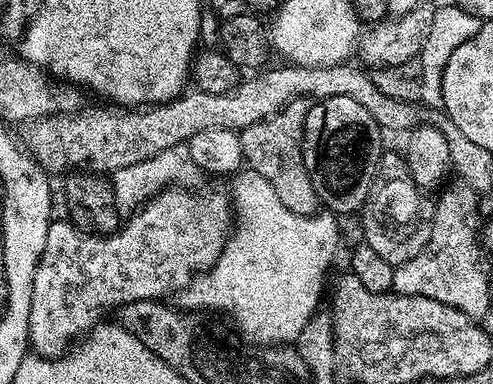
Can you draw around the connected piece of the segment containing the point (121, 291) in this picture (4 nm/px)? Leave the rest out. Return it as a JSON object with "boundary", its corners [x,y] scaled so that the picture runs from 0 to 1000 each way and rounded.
{"boundary":[[[351,482],[325,505],[312,510],[310,518],[300,521],[290,539],[282,542],[266,563],[268,570],[249,583],[241,602],[229,612],[178,612],[170,602],[160,602],[144,576],[128,576],[130,581],[114,581],[116,576],[99,578],[97,604],[93,607],[93,638],[81,661],[81,677],[73,693],[69,711],[69,732],[65,734],[65,771],[61,773],[61,826],[57,828],[57,891],[63,911],[75,924],[91,930],[120,930],[140,911],[142,896],[148,888],[160,885],[164,875],[187,859],[197,841],[205,839],[209,810],[223,799],[241,805],[254,789],[264,784],[288,784],[290,779],[320,779],[331,781],[333,768],[341,768],[347,758],[365,758],[389,727],[389,714],[396,706],[406,711],[416,708],[424,695],[438,685],[442,669],[450,659],[456,630],[467,609],[467,529],[460,516],[454,518],[446,508],[396,508],[389,497],[363,497],[363,484]]]}

